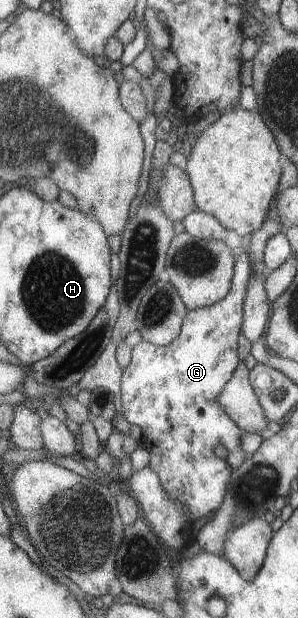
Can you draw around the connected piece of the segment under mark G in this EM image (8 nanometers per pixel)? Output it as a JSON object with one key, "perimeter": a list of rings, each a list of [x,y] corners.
{"perimeter":[[[247,246],[236,252],[235,256],[232,287],[229,288],[229,292],[216,304],[189,310],[182,320],[178,337],[174,337],[168,345],[155,346],[144,340],[136,343],[132,347],[130,362],[122,370],[120,379],[117,404],[121,415],[130,425],[140,427],[141,443],[147,448],[149,455],[148,467],[158,476],[166,495],[172,501],[184,505],[191,522],[198,521],[221,505],[222,497],[225,497],[226,483],[230,480],[232,471],[247,457],[240,449],[238,441],[242,429],[234,425],[216,401],[216,397],[222,393],[222,388],[233,376],[234,367],[240,361],[236,359],[236,339],[240,333],[246,287],[252,277]]]}

